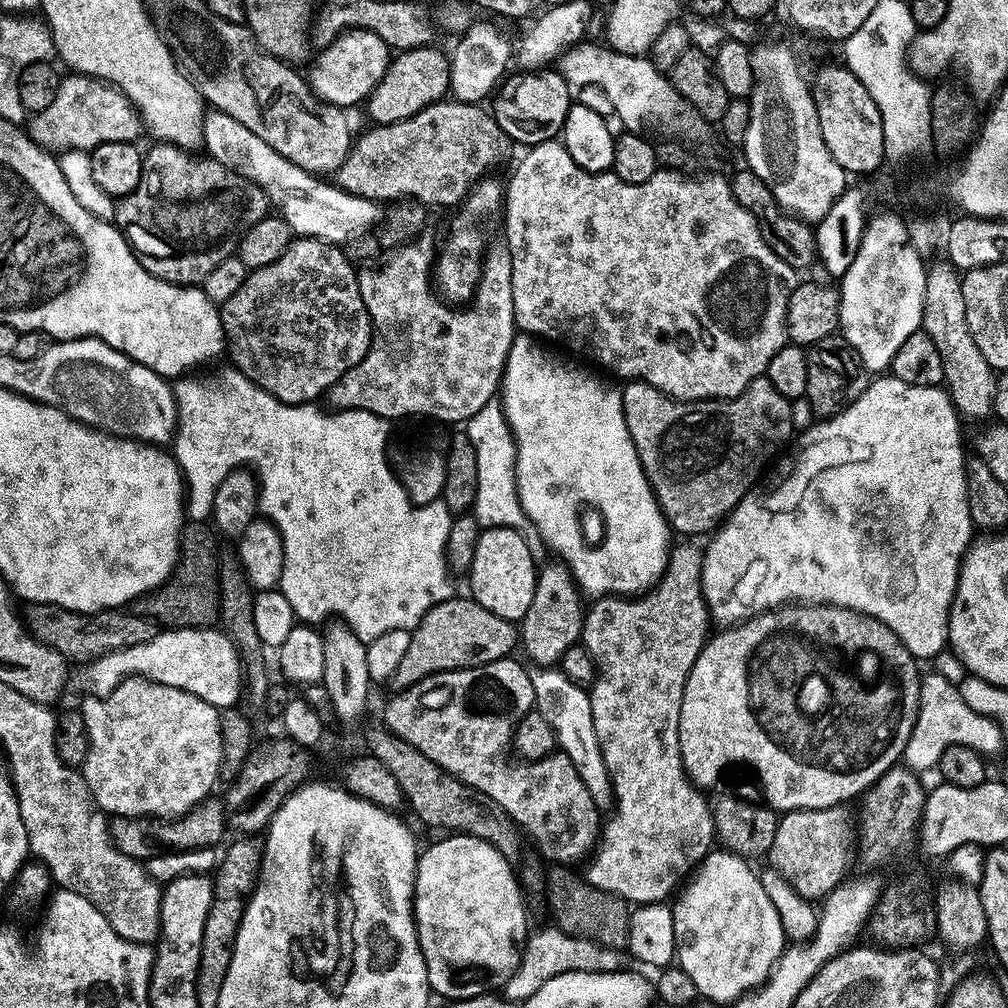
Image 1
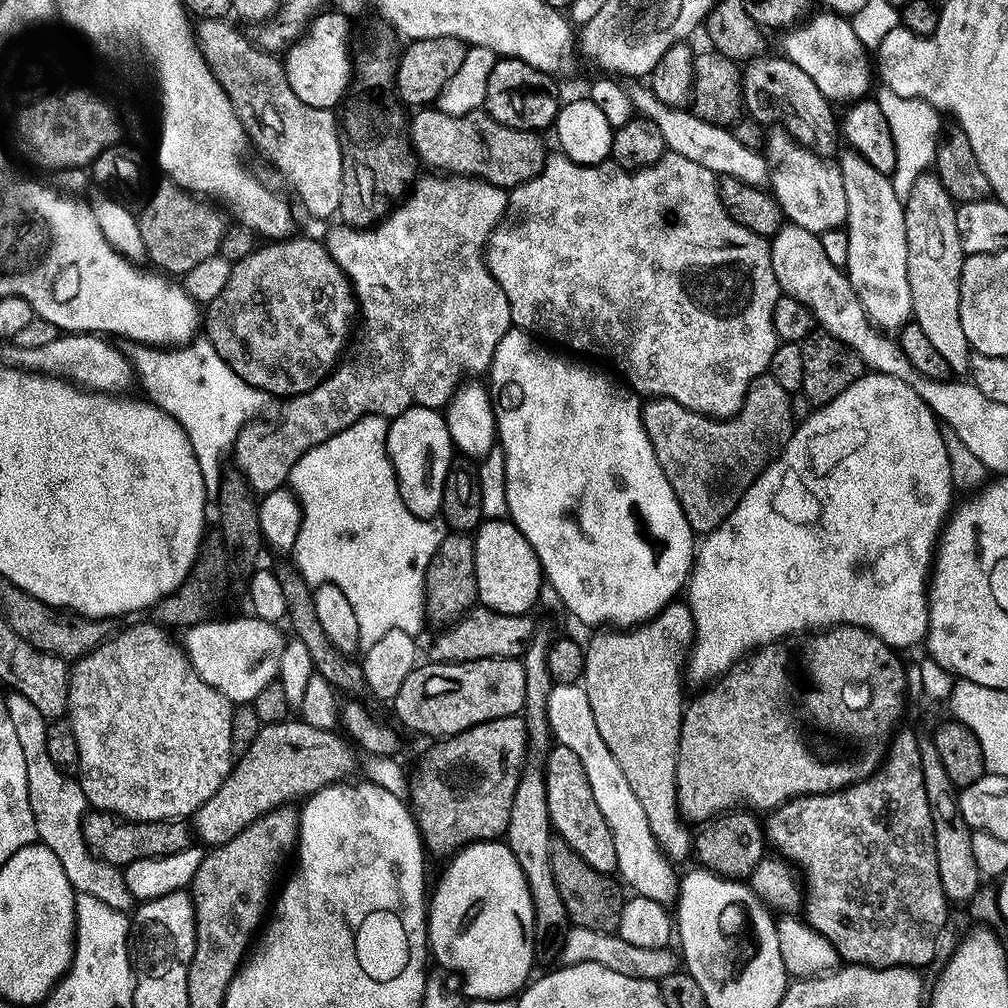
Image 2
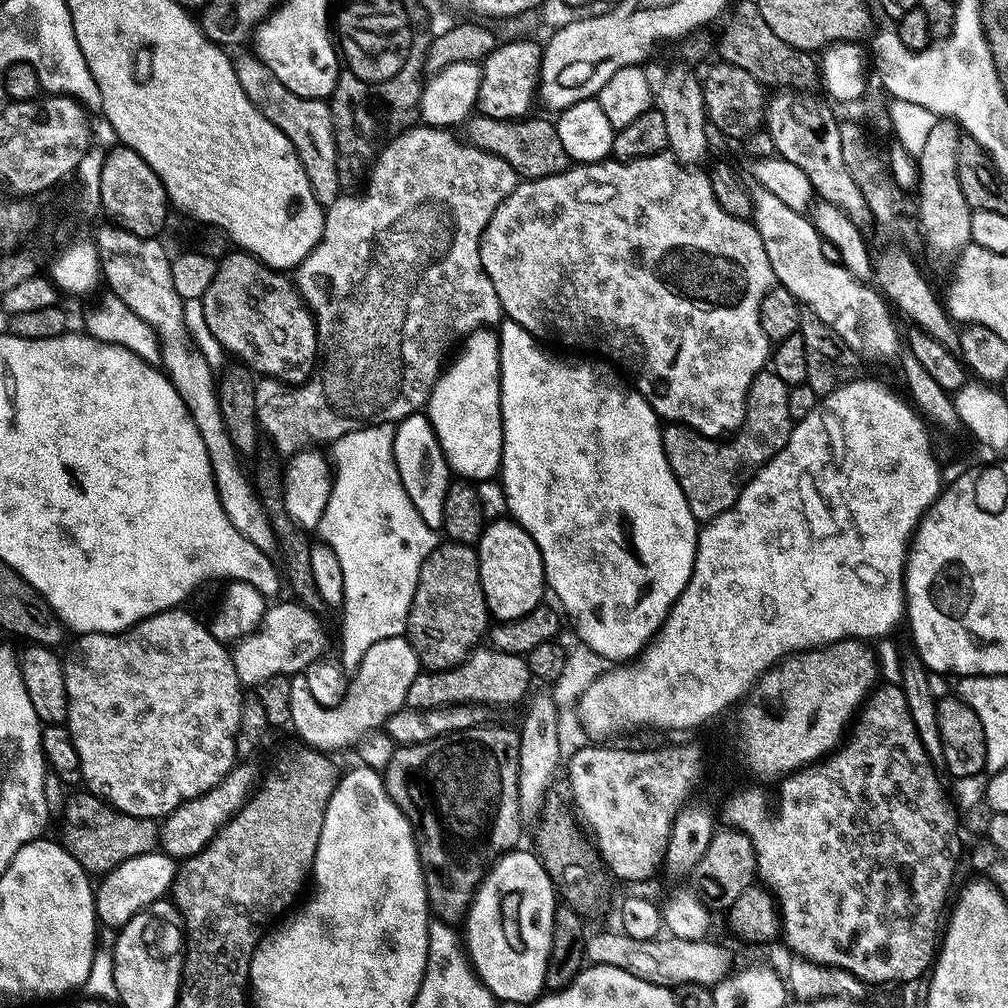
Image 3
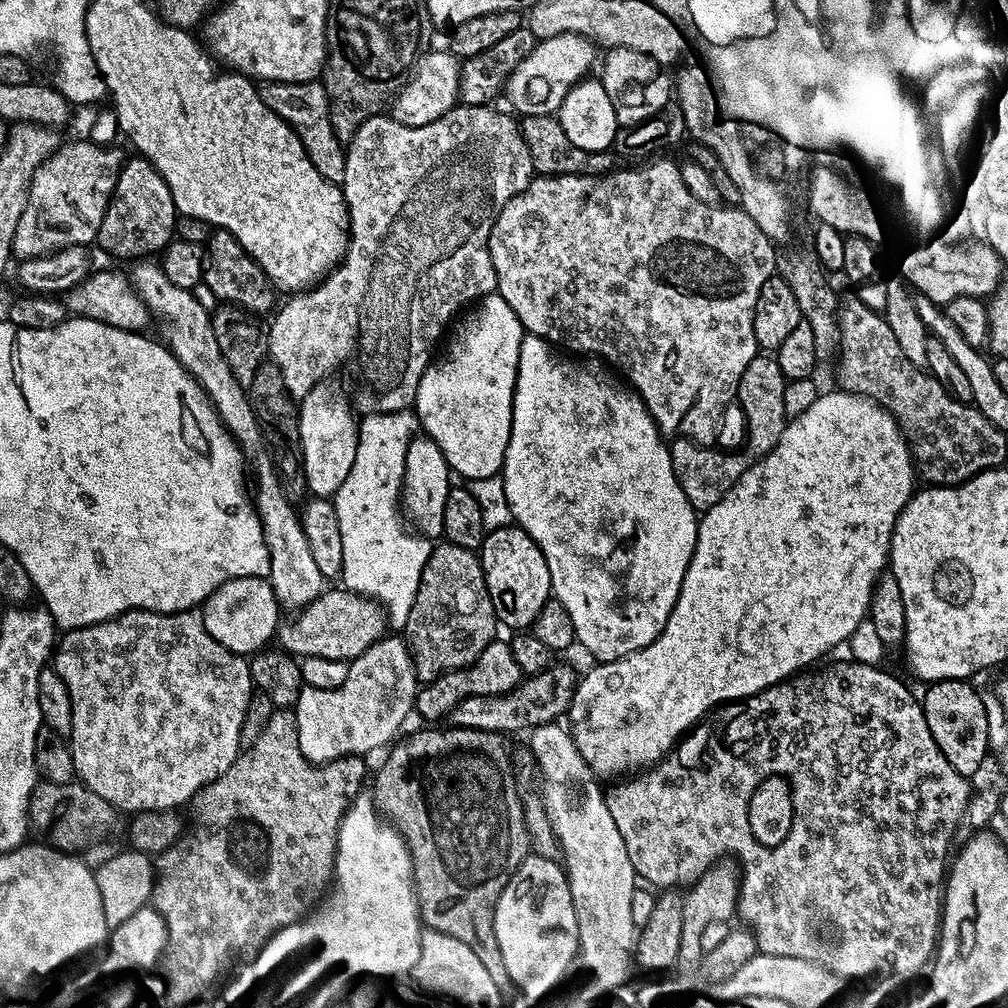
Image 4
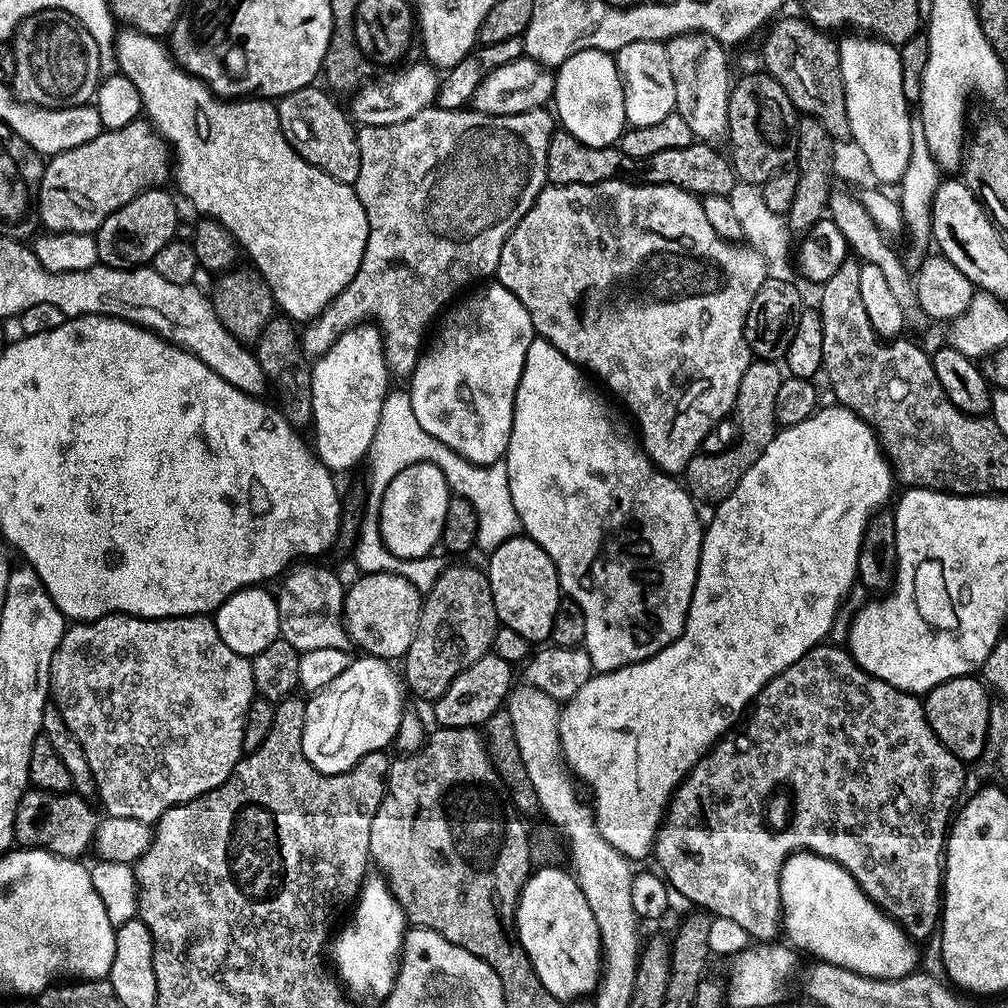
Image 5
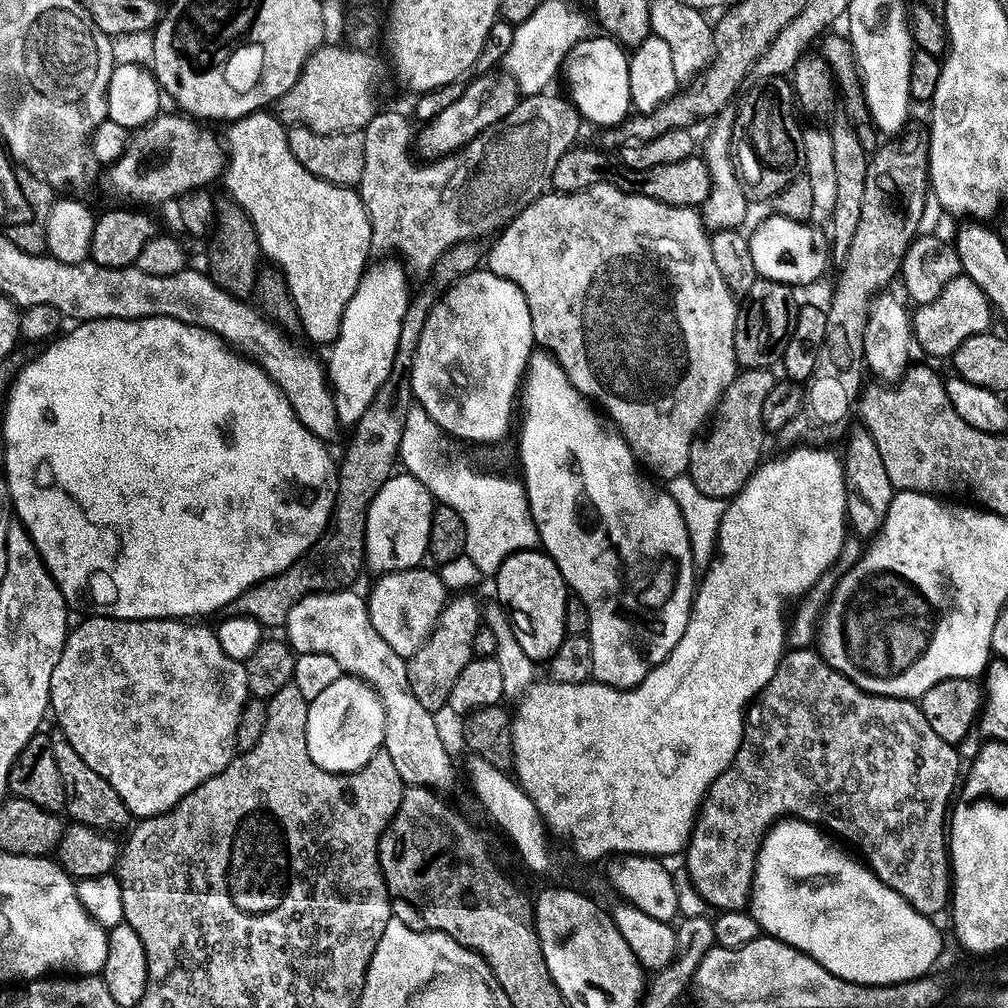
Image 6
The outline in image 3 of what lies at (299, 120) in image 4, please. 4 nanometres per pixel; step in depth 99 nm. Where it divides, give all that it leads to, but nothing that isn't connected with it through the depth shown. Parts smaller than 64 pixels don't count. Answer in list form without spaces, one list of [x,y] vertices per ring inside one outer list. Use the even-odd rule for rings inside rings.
[[[255,54],[240,57],[237,55],[234,63],[238,82],[242,82],[242,90],[246,90],[246,98],[250,98],[250,102],[254,102],[254,106],[258,106],[258,110],[266,114],[266,118],[270,118],[270,122],[274,122],[274,126],[278,126],[278,130],[286,134],[286,138],[290,138],[320,203],[325,206],[333,204],[337,196],[341,195],[342,189],[340,172],[336,168],[331,107],[323,100],[302,98],[286,90],[286,86],[282,86],[282,82],[274,78],[274,70],[270,70],[270,66],[266,66]]]

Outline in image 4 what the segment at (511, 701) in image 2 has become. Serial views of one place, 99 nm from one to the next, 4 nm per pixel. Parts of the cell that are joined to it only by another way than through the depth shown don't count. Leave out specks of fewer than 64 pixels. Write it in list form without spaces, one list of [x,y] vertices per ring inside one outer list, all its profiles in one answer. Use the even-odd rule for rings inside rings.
[[[494,639],[467,668],[449,671],[432,683],[425,683],[416,694],[415,715],[428,720],[424,722],[440,722],[464,699],[474,695],[502,695],[519,687],[522,681],[520,667],[518,662],[514,662],[511,645],[505,641],[503,644],[501,640]],[[442,718],[443,720],[440,720]]]

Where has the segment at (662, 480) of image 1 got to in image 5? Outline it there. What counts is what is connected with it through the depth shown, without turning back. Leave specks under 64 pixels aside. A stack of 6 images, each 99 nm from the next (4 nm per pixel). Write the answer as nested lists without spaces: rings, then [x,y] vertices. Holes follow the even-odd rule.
[[[753,359],[748,365],[748,369],[742,374],[744,381],[744,396],[736,396],[736,403],[739,407],[745,408],[746,411],[752,412],[752,420],[746,426],[740,442],[738,451],[728,452],[724,457],[714,456],[712,454],[704,456],[697,454],[692,457],[684,471],[684,484],[689,491],[689,495],[695,501],[712,500],[711,502],[719,502],[733,491],[739,480],[741,471],[749,468],[750,464],[757,459],[762,449],[765,449],[771,440],[771,435],[766,434],[765,430],[758,424],[764,424],[768,420],[769,413],[775,409],[776,399],[779,396],[780,381],[782,373],[780,373],[781,365],[771,360]]]

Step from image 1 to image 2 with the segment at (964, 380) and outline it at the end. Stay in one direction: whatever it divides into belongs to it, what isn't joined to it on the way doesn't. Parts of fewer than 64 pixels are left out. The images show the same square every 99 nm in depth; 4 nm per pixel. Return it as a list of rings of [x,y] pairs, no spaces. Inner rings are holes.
[[[927,172],[919,176],[914,187],[904,201],[906,242],[908,246],[908,282],[912,296],[912,318],[922,327],[926,338],[937,348],[938,354],[946,359],[953,372],[969,371],[971,365],[971,344],[961,326],[961,274],[966,255],[961,244],[956,224],[956,204],[949,193],[941,186],[940,179]]]

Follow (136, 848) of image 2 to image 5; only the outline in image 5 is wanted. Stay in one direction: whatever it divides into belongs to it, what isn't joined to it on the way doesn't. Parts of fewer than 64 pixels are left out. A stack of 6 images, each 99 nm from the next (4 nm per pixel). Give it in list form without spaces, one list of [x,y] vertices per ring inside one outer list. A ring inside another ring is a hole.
[[[29,787],[16,811],[15,843],[20,848],[43,848],[68,860],[83,857],[83,852],[93,847],[98,823],[98,815],[88,803],[75,790],[44,792],[40,788]]]

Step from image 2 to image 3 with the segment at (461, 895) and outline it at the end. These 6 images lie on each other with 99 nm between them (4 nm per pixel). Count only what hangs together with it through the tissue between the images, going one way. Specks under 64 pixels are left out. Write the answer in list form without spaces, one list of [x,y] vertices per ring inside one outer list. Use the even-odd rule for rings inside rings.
[[[520,851],[507,852],[484,873],[484,878],[468,905],[468,915],[462,921],[462,940],[466,945],[466,955],[472,971],[491,990],[497,1001],[509,1000],[512,1004],[531,1005],[540,999],[546,988],[546,970],[555,932],[558,889],[535,851]]]

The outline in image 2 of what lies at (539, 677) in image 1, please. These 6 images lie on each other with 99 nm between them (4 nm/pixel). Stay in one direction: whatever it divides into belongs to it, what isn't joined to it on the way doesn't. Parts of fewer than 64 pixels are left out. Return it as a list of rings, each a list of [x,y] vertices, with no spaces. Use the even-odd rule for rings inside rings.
[[[553,683],[548,720],[555,743],[563,751],[574,753],[582,762],[594,800],[598,802],[598,808],[602,810],[602,816],[612,831],[619,875],[624,875],[636,887],[633,889],[639,895],[654,898],[665,906],[671,905],[678,895],[678,873],[672,869],[675,867],[660,851],[654,834],[648,829],[646,810],[642,810],[638,794],[630,790],[630,782],[626,782],[626,774],[622,774],[618,758],[614,758],[614,754],[610,754],[610,746],[602,742],[602,734],[598,734],[598,725],[594,722],[594,710],[590,710],[590,698],[586,698],[579,683]]]

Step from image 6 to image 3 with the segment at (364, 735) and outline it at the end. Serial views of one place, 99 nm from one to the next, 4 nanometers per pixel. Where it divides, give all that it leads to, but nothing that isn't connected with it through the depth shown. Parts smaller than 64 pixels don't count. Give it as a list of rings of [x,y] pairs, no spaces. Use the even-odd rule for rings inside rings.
[[[404,636],[386,638],[382,642],[374,642],[370,650],[366,650],[366,658],[362,658],[362,666],[351,677],[348,693],[342,702],[333,708],[324,708],[314,702],[314,694],[310,694],[310,686],[306,686],[306,678],[302,674],[291,677],[290,714],[291,727],[301,736],[303,743],[313,750],[332,750],[328,748],[350,749],[368,732],[385,727],[390,717],[405,707],[410,690],[410,682],[422,667],[416,652]]]

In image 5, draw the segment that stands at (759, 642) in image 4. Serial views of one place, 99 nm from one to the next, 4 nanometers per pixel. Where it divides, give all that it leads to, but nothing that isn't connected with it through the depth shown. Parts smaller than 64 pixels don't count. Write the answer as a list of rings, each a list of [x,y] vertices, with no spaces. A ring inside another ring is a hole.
[[[831,406],[832,408],[821,407],[819,410],[816,410],[812,413],[811,416],[805,418],[805,420],[798,421],[796,423],[789,423],[787,426],[781,427],[782,430],[780,433],[773,435],[769,444],[765,449],[762,449],[759,456],[755,461],[753,461],[749,468],[741,471],[739,480],[736,483],[735,488],[731,493],[729,493],[723,500],[719,501],[715,505],[716,513],[712,516],[712,521],[707,521],[706,527],[703,529],[701,538],[700,538],[700,557],[698,558],[698,574],[696,575],[696,581],[694,582],[694,590],[692,591],[692,597],[690,598],[690,606],[688,607],[688,613],[684,618],[684,630],[680,633],[680,636],[674,642],[670,642],[670,646],[666,646],[658,654],[654,654],[650,658],[646,658],[642,662],[637,664],[631,664],[630,666],[622,666],[618,670],[613,672],[601,672],[599,674],[593,674],[584,686],[574,696],[571,700],[567,701],[563,705],[561,714],[560,714],[560,750],[562,753],[562,759],[566,765],[567,771],[571,773],[577,781],[585,780],[586,783],[592,787],[592,796],[596,799],[596,808],[594,807],[594,819],[596,822],[596,829],[600,831],[602,838],[614,846],[614,850],[618,850],[622,853],[623,856],[627,856],[629,861],[637,862],[644,855],[651,853],[653,851],[654,845],[656,843],[656,834],[660,830],[662,823],[662,817],[666,812],[666,805],[671,801],[676,787],[684,781],[685,776],[692,771],[692,767],[700,761],[701,756],[705,755],[725,735],[724,732],[732,723],[736,720],[736,715],[740,711],[747,709],[749,705],[755,701],[756,695],[760,693],[767,684],[773,678],[777,676],[782,670],[786,670],[794,662],[798,662],[798,658],[802,658],[807,654],[811,648],[815,648],[817,644],[821,643],[825,639],[824,636],[832,628],[832,623],[836,620],[836,611],[840,608],[840,599],[847,594],[848,591],[852,588],[852,583],[855,585],[857,583],[857,572],[856,567],[859,562],[859,552],[860,544],[863,542],[864,532],[868,528],[868,523],[873,516],[876,515],[877,511],[885,507],[884,504],[888,499],[891,501],[892,496],[892,484],[894,485],[894,477],[892,474],[892,466],[888,463],[888,457],[885,456],[883,448],[880,447],[880,441],[877,440],[876,435],[872,433],[872,428],[869,424],[864,421],[860,416],[856,416],[848,408],[842,408],[839,406]]]

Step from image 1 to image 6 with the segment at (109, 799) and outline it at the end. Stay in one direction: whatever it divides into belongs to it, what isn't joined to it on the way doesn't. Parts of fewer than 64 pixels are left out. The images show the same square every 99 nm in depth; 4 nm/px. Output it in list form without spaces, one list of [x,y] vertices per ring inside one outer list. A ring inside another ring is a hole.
[[[97,616],[84,618],[80,625],[73,627],[64,640],[64,649],[58,658],[58,666],[54,666],[54,674],[50,674],[50,694],[48,702],[51,715],[56,715],[55,727],[64,733],[70,746],[74,746],[74,754],[94,770],[114,790],[118,790],[118,798],[126,806],[129,814],[136,818],[160,816],[168,812],[186,794],[190,794],[202,782],[214,778],[224,769],[236,752],[236,731],[238,730],[238,714],[250,697],[246,686],[246,670],[243,663],[218,646],[218,638],[211,627],[203,628],[200,622],[185,622],[180,618],[161,618],[159,620],[119,620],[113,616]]]

